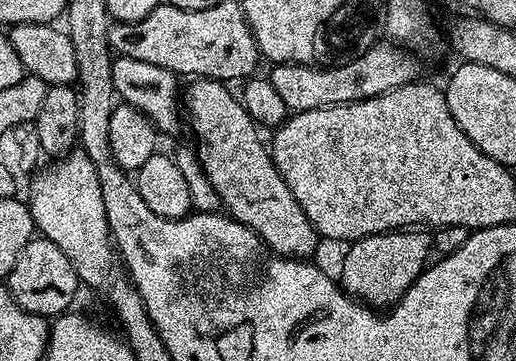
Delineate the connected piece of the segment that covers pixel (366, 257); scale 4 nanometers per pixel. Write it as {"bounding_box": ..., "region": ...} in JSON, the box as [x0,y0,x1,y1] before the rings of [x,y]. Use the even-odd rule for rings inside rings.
{"bounding_box":[341,231,431,311],"region":[[[390,231],[352,242],[341,261],[341,288],[378,311],[385,311],[396,305],[430,260],[431,237],[429,233],[425,233],[428,232]]]}

